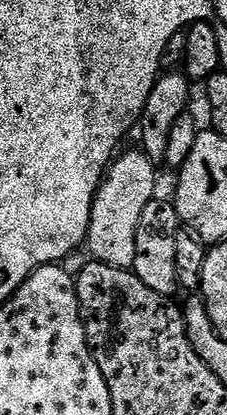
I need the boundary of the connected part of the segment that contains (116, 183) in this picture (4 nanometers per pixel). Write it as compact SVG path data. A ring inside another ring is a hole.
M142 150L123 153L110 164L106 178L97 190L89 223L87 249L90 249L90 256L94 260L101 261L104 265L129 269L135 259L135 243L143 210L158 194L158 168L156 162L150 160Z

